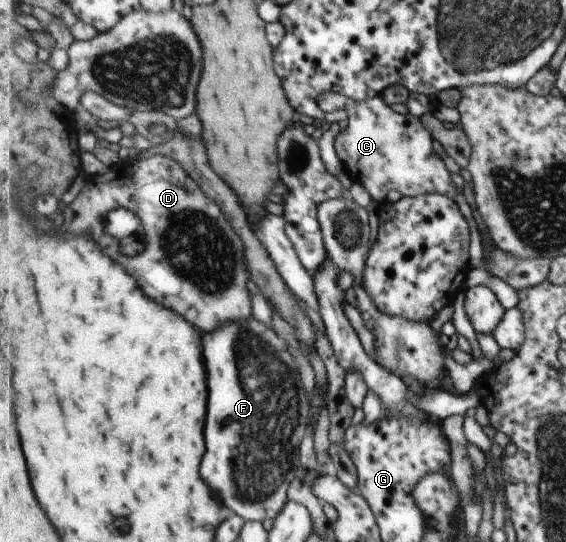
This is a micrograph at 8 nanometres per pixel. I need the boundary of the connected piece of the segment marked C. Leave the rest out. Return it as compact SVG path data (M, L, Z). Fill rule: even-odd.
M380 95L362 102L349 98L347 104L348 125L336 135L333 147L341 164L356 172L373 200L386 201L390 190L398 191L403 197L442 194L454 200L458 195L456 186L446 164L432 149L434 138L420 118L396 113Z

